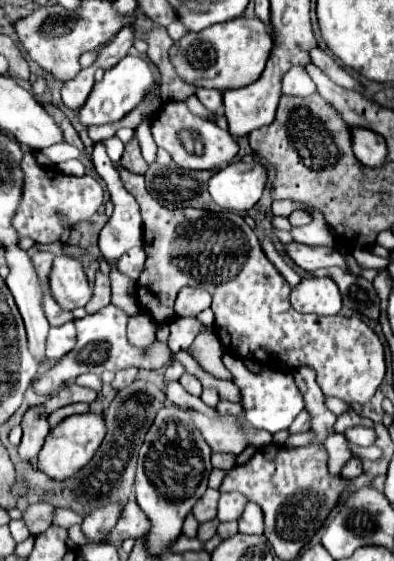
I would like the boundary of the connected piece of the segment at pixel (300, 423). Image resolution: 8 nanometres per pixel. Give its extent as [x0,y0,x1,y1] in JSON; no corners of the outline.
[289,408,311,434]

